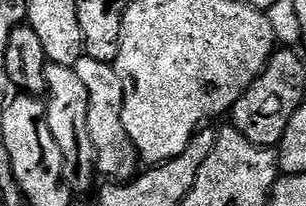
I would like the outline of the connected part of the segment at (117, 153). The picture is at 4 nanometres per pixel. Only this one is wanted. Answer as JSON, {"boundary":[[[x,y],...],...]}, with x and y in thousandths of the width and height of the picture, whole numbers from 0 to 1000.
{"boundary":[[[288,272],[258,286],[245,335],[258,388],[284,408],[291,466],[284,621],[297,621],[297,699],[310,699],[320,850],[346,845],[356,859],[346,869],[356,874],[431,869],[451,840],[454,772],[441,699],[428,699],[428,660],[415,660],[415,621],[402,621],[408,432],[379,335],[359,306],[327,301]]]}

